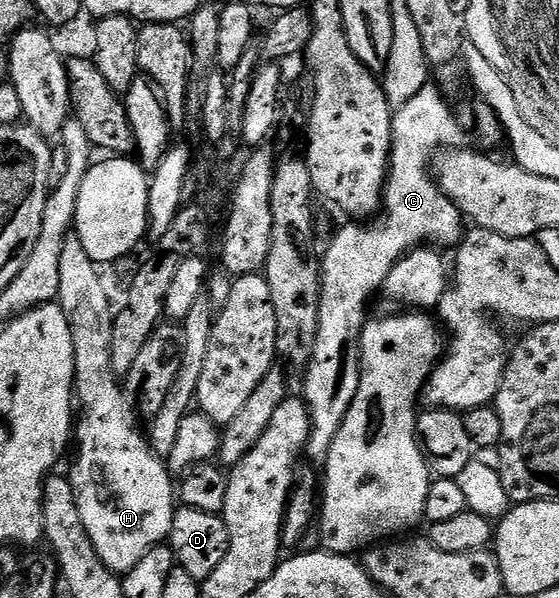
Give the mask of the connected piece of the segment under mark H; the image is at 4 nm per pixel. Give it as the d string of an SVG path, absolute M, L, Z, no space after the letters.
M69 233L66 241L62 245L62 258L59 263L59 280L58 280L58 302L60 308L66 313L68 324L70 325L70 337L74 341L74 369L76 370L76 382L74 384L74 395L84 408L79 408L78 422L74 427L74 451L76 447L76 460L72 463L72 471L70 470L70 478L72 488L74 489L74 501L78 501L78 513L82 513L82 525L86 525L86 533L90 537L90 541L94 545L94 549L98 553L98 557L102 559L104 564L115 573L123 573L134 569L134 565L138 563L151 549L151 547L161 546L167 540L172 522L178 510L178 495L174 490L174 479L170 474L165 460L161 456L155 455L152 451L152 444L148 442L145 432L136 428L137 416L134 414L133 404L130 402L129 396L126 394L125 388L118 384L118 377L112 368L112 358L110 357L110 337L112 336L112 321L114 318L114 306L108 300L108 291L104 288L104 279L100 276L101 268L92 260L90 253L86 253L86 249L82 249L82 241L75 235Z

